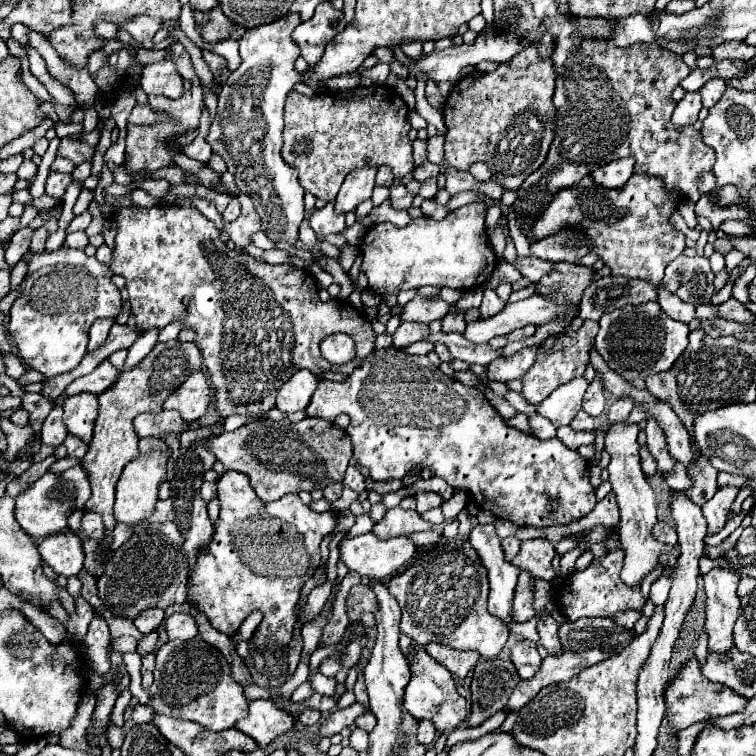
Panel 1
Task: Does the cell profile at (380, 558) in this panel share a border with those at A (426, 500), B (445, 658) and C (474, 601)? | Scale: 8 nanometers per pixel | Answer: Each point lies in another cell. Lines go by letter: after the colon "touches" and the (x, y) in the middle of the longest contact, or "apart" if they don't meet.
A: apart
B: apart
C: touches (406, 567)

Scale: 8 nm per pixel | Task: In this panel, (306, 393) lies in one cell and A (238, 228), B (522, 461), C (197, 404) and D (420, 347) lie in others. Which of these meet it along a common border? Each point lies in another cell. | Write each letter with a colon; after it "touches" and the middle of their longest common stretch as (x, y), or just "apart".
A: apart
B: touches (312, 395)
C: apart
D: apart

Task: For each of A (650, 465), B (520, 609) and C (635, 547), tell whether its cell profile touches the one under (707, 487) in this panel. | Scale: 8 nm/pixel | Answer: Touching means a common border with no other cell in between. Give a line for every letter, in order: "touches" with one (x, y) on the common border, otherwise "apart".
A: apart
B: apart
C: apart

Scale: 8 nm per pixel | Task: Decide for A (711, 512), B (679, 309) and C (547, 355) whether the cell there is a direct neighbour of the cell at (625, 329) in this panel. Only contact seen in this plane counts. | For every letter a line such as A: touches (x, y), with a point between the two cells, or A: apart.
A: apart
B: touches (673, 319)
C: touches (596, 333)

